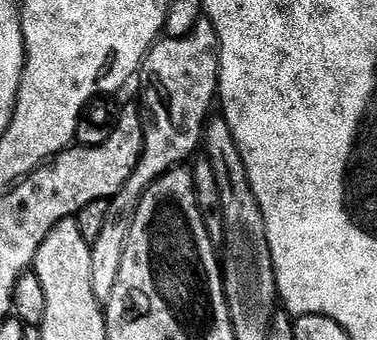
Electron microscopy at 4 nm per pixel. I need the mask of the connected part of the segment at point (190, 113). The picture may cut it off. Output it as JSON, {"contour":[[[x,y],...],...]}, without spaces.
{"contour":[[[203,19],[192,29],[186,37],[165,37],[164,39],[158,40],[154,44],[153,48],[149,50],[145,60],[141,62],[141,68],[139,70],[139,81],[141,77],[141,101],[140,104],[143,106],[143,118],[144,118],[144,141],[142,143],[142,153],[140,159],[138,159],[137,166],[131,171],[130,178],[123,183],[123,187],[113,197],[109,198],[107,207],[107,220],[103,223],[103,231],[99,234],[99,239],[95,239],[95,243],[91,247],[91,288],[95,290],[95,295],[102,301],[102,303],[108,303],[111,299],[111,291],[115,291],[115,282],[119,280],[119,267],[123,263],[123,251],[125,250],[125,244],[129,238],[129,232],[131,227],[135,223],[135,215],[139,211],[139,203],[143,199],[145,192],[151,188],[151,186],[158,181],[162,175],[168,173],[170,169],[178,168],[185,160],[188,159],[189,153],[198,152],[199,146],[203,141],[203,134],[205,132],[205,126],[210,120],[211,112],[209,108],[214,108],[215,98],[219,93],[219,78],[221,76],[221,44],[217,38],[217,32],[212,23],[208,19]]]}

